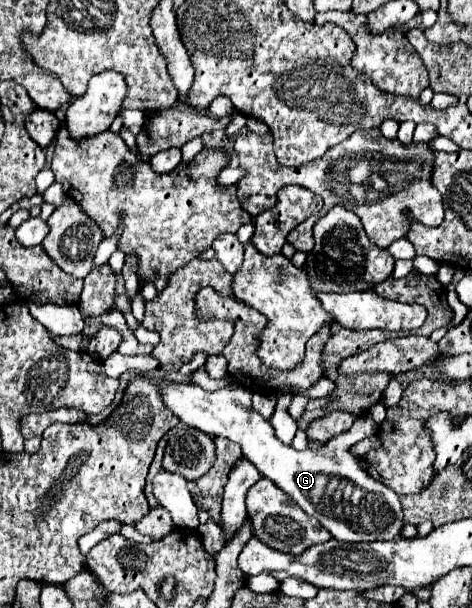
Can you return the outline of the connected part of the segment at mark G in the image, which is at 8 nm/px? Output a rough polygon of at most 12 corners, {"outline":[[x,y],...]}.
{"outline":[[153,378],[181,422],[229,438],[341,542],[393,540],[399,496],[349,448],[371,414],[297,452],[249,388]]}

